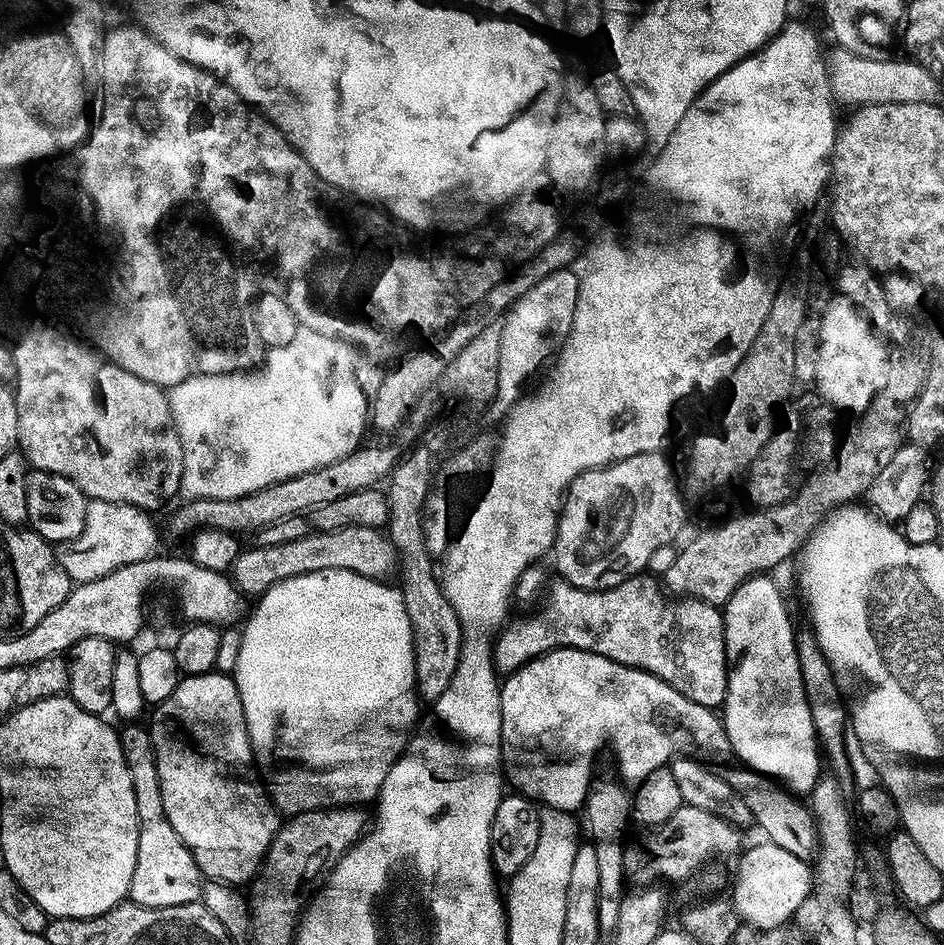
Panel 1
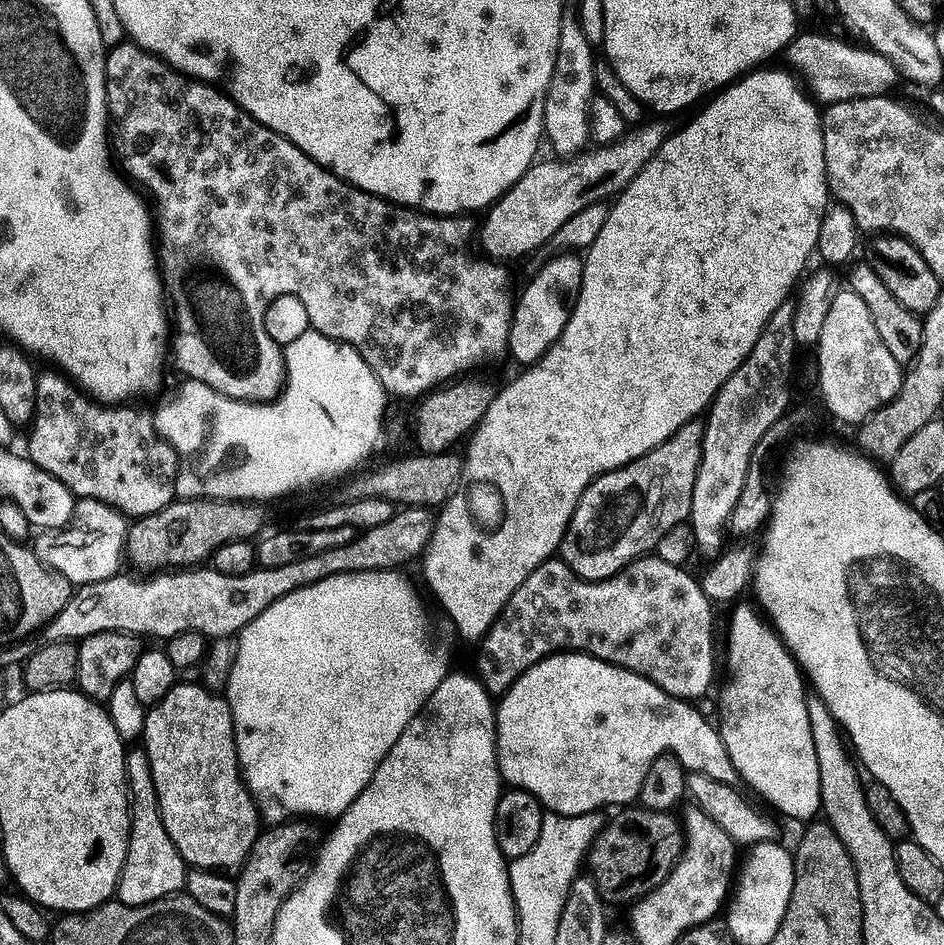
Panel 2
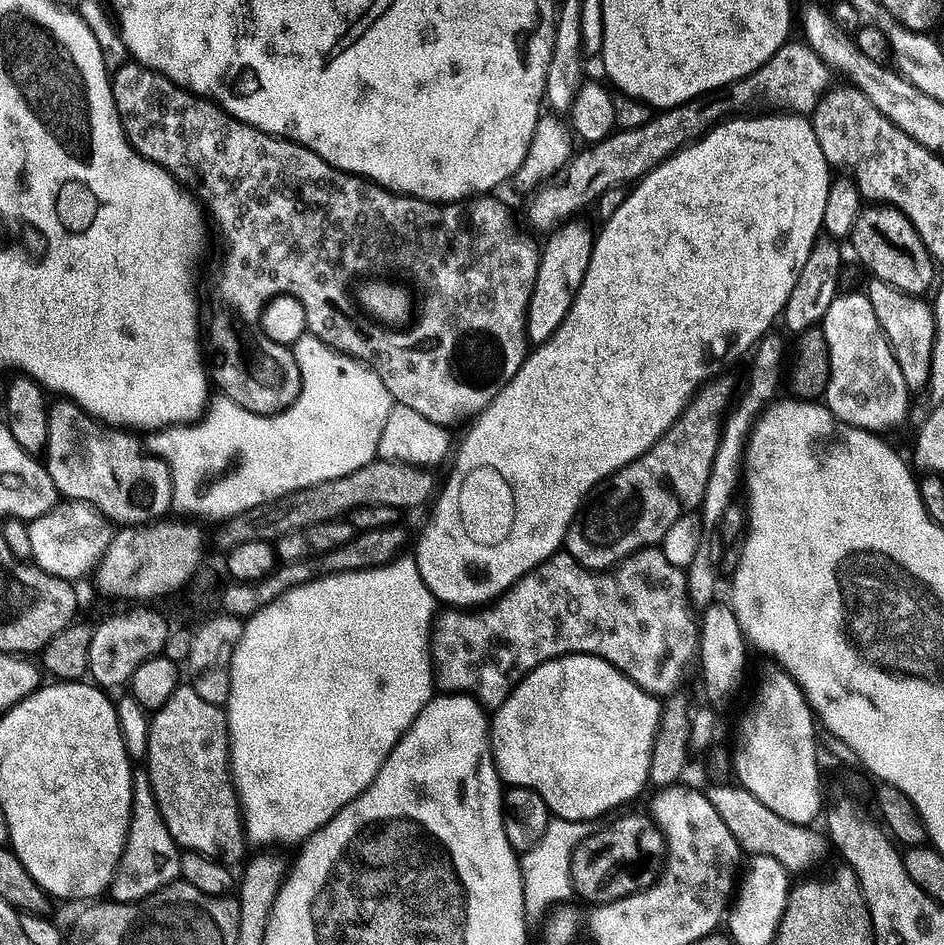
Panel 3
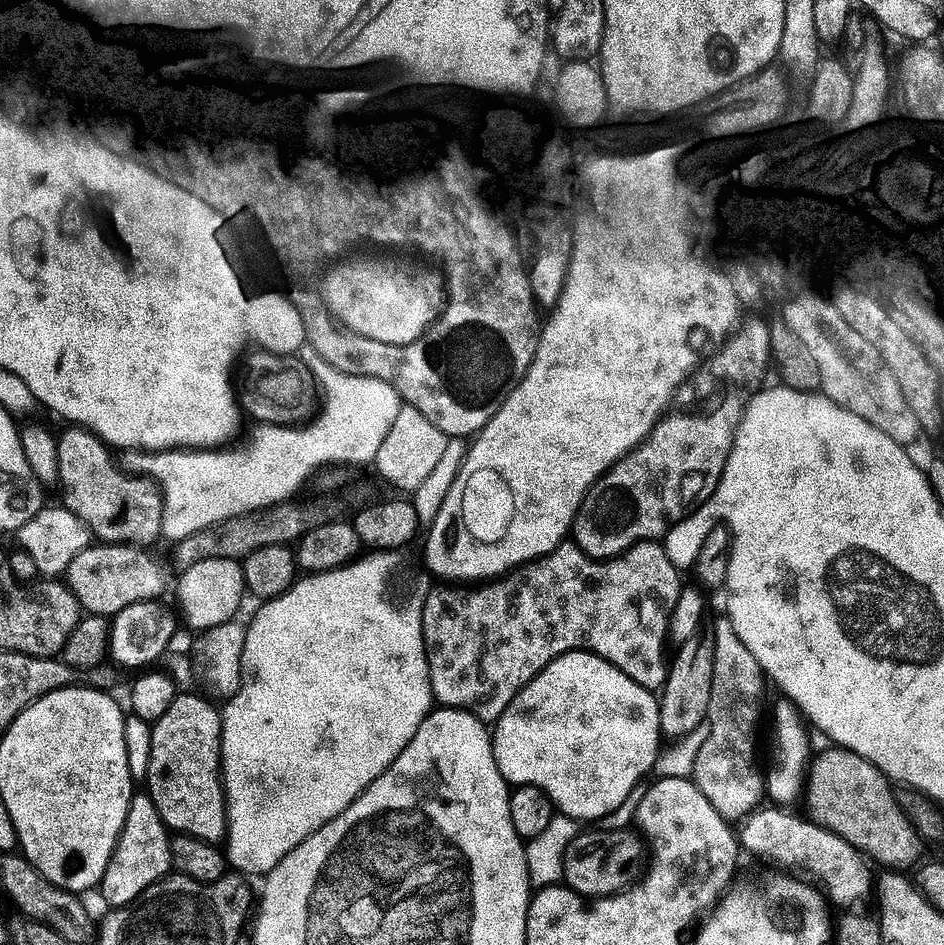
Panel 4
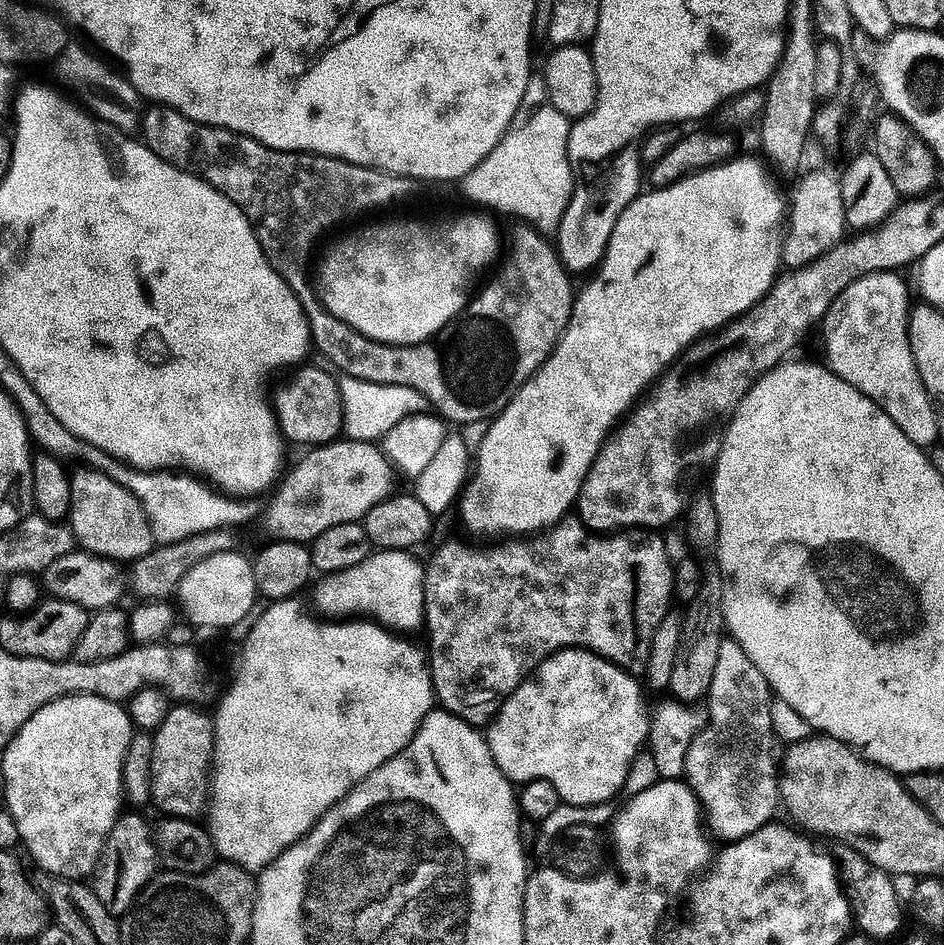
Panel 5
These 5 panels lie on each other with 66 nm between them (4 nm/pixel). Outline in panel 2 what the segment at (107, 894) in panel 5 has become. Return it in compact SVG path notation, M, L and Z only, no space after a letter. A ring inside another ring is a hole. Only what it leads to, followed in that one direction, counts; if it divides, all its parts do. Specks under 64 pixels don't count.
M143 750L129 751L128 787L132 801L132 841L128 844L128 861L120 875L119 903L131 908L141 908L181 895L188 883L190 865L178 850L162 822L162 810L158 802L158 790L154 786L154 774L150 770L148 753Z

